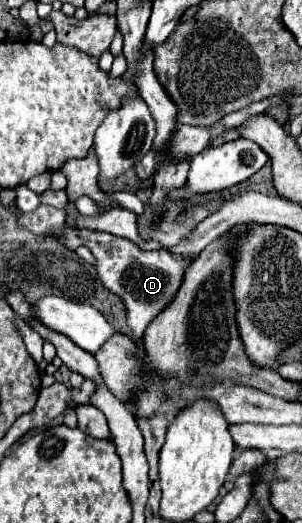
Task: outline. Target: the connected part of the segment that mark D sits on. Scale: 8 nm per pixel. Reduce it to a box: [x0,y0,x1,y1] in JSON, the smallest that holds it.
[18,205,194,341]

